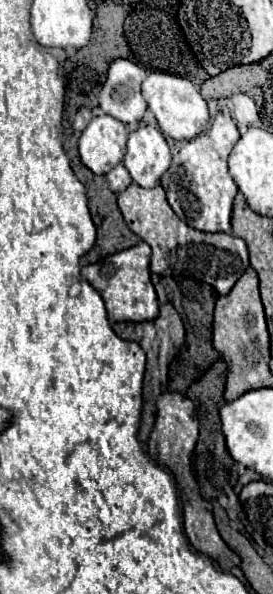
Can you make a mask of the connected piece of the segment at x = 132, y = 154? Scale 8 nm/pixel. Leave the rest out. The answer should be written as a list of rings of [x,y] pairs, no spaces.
[[[140,126],[130,132],[124,166],[132,180],[142,188],[154,188],[160,176],[170,168],[170,148],[160,130],[154,126]]]

